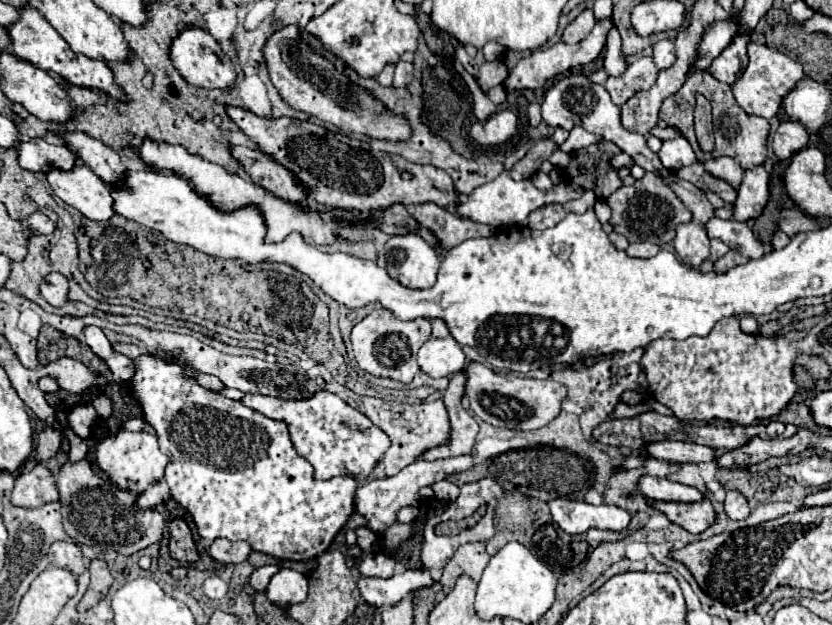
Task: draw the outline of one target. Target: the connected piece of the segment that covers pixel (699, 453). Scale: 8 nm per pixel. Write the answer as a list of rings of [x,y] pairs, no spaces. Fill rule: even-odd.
[[[656,442],[648,444],[644,452],[652,458],[660,460],[670,460],[670,462],[714,462],[718,458],[714,448],[706,448],[702,444],[692,444],[692,442]]]

